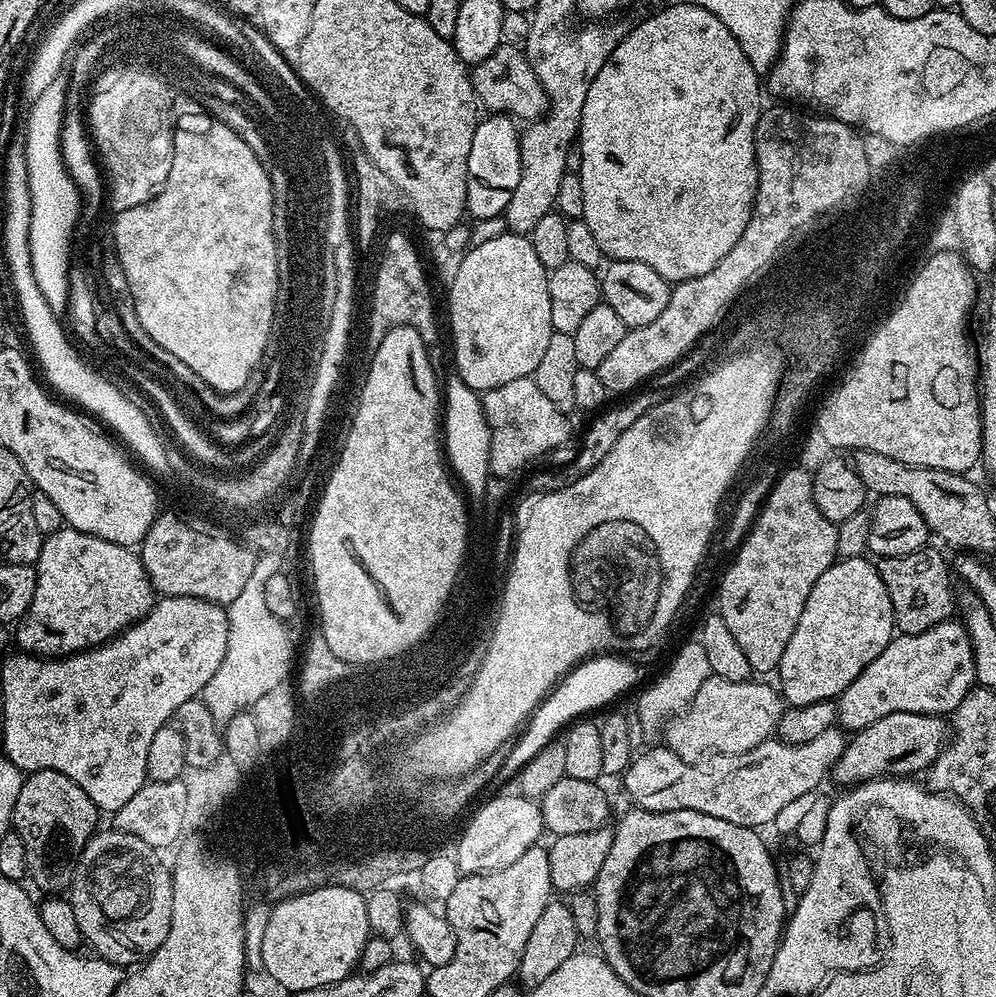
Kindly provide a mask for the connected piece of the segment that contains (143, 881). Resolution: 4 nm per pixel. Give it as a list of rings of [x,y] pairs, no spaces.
[[[97,831],[88,840],[78,861],[79,872],[72,881],[70,899],[74,906],[74,918],[78,918],[80,935],[87,943],[88,940],[92,943],[91,951],[99,959],[108,960],[111,964],[136,966],[153,956],[158,946],[166,942],[166,934],[170,934],[170,922],[174,914],[172,872],[169,865],[167,868],[160,861],[161,853],[149,841],[129,832],[111,831]]]

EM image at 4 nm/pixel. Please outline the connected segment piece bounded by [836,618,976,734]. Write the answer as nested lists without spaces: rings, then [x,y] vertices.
[[[943,620],[922,634],[893,635],[886,650],[882,650],[836,700],[839,727],[855,734],[878,722],[878,718],[886,718],[886,714],[909,712],[947,717],[955,712],[976,684],[976,670],[972,639],[963,623],[954,621]]]

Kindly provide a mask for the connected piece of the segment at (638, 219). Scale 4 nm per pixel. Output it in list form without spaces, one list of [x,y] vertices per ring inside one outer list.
[[[695,2],[688,4],[672,4],[661,12],[645,18],[641,24],[629,27],[625,31],[622,42],[614,46],[610,58],[594,74],[594,82],[590,82],[590,90],[586,90],[586,106],[582,106],[582,118],[580,119],[580,134],[578,143],[582,152],[582,166],[578,173],[582,182],[582,202],[586,226],[590,226],[595,241],[600,247],[601,257],[609,261],[625,260],[626,262],[646,262],[654,274],[662,274],[662,278],[669,282],[679,282],[698,278],[730,250],[734,250],[734,242],[742,238],[742,230],[750,222],[752,203],[756,197],[758,186],[758,170],[756,169],[756,147],[754,146],[754,134],[758,126],[758,118],[762,111],[760,104],[760,88],[762,92],[761,73],[750,66],[750,58],[742,54],[742,46],[738,46],[738,38],[722,26],[722,22],[710,10],[698,6]]]

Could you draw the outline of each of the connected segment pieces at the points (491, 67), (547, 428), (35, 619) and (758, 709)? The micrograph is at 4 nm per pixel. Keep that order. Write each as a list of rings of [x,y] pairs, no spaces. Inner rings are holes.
[[[501,42],[490,54],[490,58],[482,58],[471,69],[472,85],[476,91],[476,99],[481,105],[488,107],[492,114],[507,114],[524,122],[532,122],[545,111],[544,88],[532,69],[532,62],[524,55],[523,47],[516,48],[509,42]]]
[[[514,378],[514,382],[506,382],[506,386],[483,393],[482,401],[490,430],[491,475],[514,477],[515,472],[526,467],[531,460],[562,447],[572,432],[569,417],[543,396],[535,379]]]
[[[67,526],[43,537],[34,567],[34,602],[30,602],[30,610],[14,628],[14,640],[20,643],[23,651],[34,656],[59,658],[97,648],[126,631],[131,624],[137,624],[158,599],[148,572],[133,549],[106,542],[94,534],[82,534]]]
[[[709,676],[698,692],[694,694],[689,704],[683,705],[681,716],[676,716],[664,728],[663,743],[671,752],[678,754],[678,758],[699,761],[701,758],[712,756],[729,756],[742,754],[746,750],[754,750],[763,740],[769,739],[776,731],[776,724],[780,720],[782,711],[782,697],[775,687],[768,684],[756,684],[755,679],[742,682],[726,682],[726,678]]]

